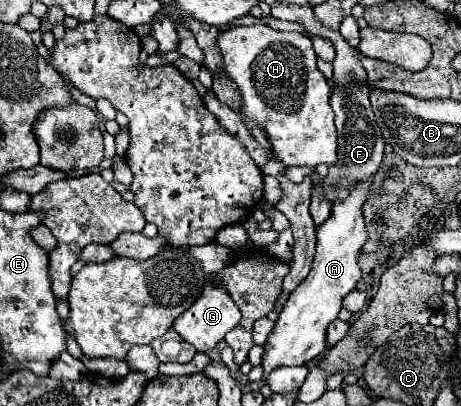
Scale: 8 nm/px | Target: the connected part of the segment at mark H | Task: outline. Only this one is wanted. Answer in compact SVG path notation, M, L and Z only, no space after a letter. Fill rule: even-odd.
M268 25L234 27L218 33L216 45L222 55L220 69L212 77L228 77L240 89L240 107L258 127L264 129L270 149L278 161L286 167L316 167L320 163L334 165L338 153L338 133L334 125L334 111L330 107L330 85L316 67L312 41L302 33L276 31Z

